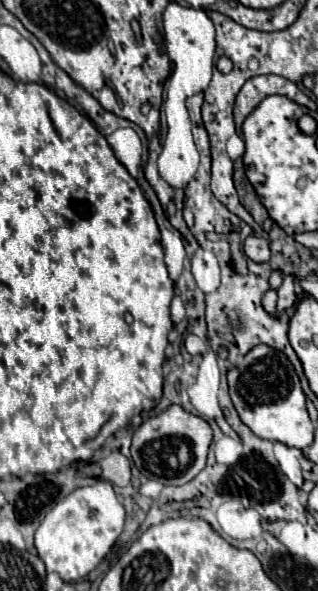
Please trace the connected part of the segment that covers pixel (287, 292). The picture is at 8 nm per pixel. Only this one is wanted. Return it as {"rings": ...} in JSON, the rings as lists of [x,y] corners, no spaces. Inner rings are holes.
{"rings":[[[286,275],[284,283],[278,289],[278,309],[284,311],[284,309],[292,307],[294,301],[296,301],[296,277]]]}

